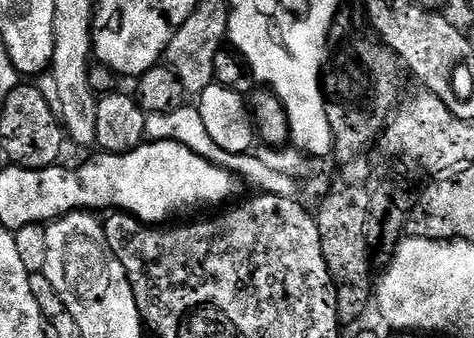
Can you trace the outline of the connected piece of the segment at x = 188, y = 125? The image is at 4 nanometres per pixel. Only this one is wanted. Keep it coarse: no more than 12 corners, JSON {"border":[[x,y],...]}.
{"border":[[197,106],[147,115],[146,138],[176,141],[258,187],[292,199],[299,180],[257,154],[233,155],[204,129]]}

